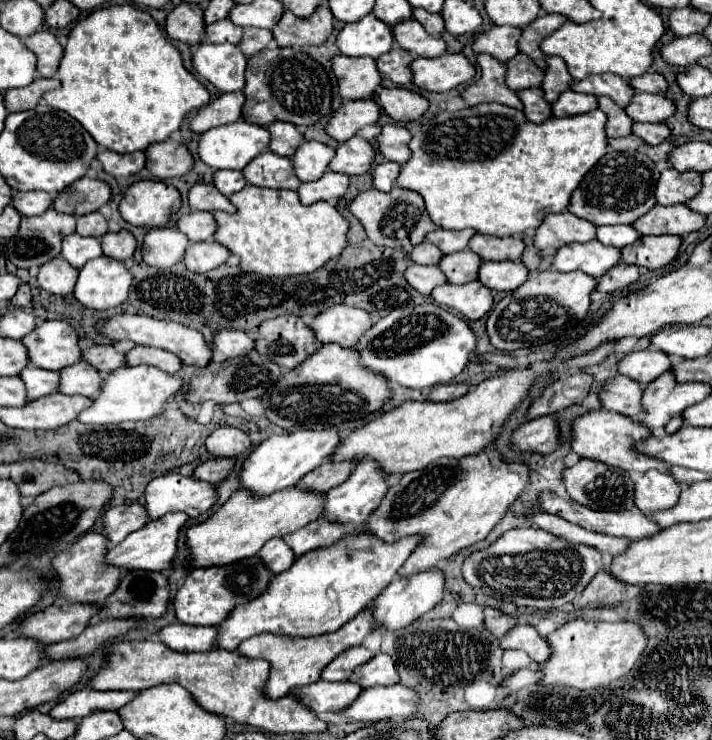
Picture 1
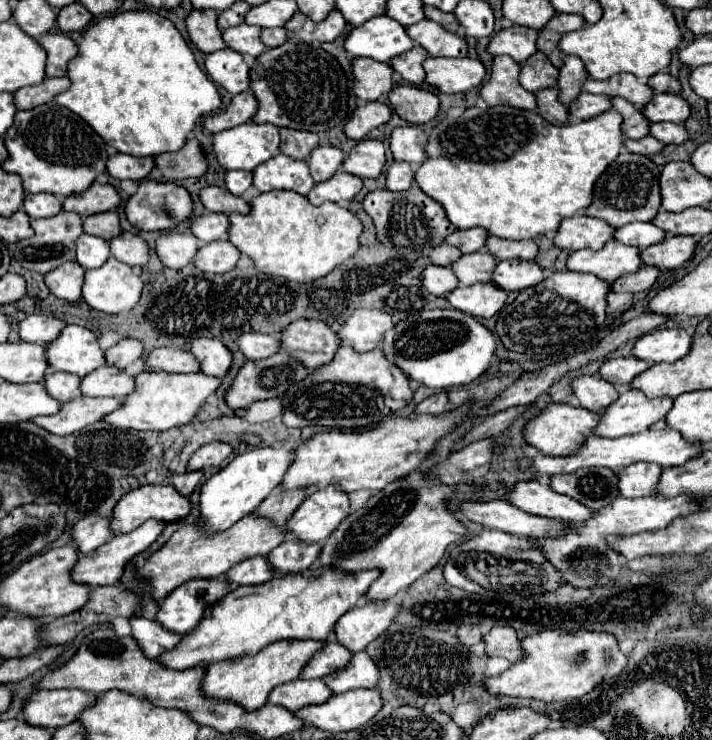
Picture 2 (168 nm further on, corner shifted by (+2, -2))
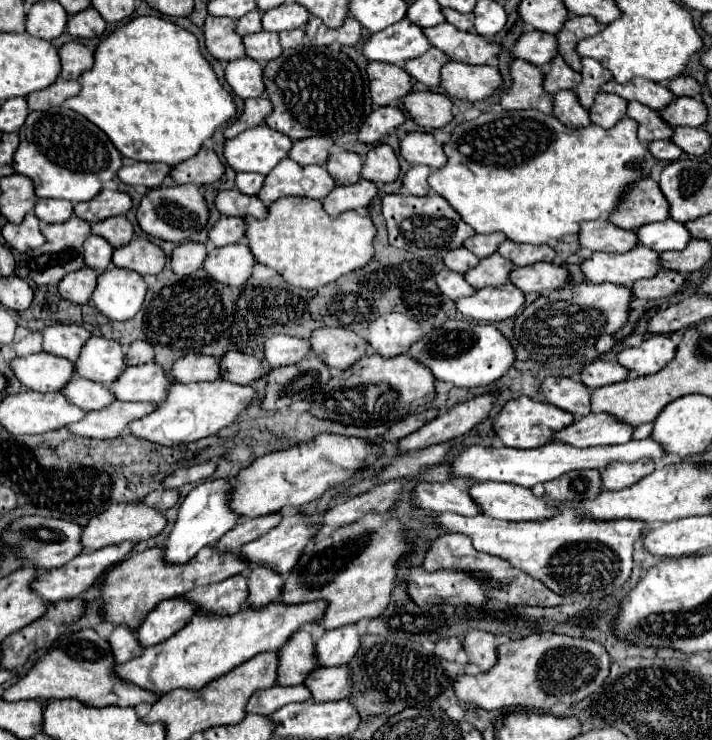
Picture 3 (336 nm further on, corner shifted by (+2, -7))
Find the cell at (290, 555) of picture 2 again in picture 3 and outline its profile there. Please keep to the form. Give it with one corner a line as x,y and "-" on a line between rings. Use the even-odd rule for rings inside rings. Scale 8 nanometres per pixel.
253,567
251,573
247,575
249,581
249,605
261,607
267,605
283,593
283,583
285,579
281,575
275,575
273,571
267,571
267,567

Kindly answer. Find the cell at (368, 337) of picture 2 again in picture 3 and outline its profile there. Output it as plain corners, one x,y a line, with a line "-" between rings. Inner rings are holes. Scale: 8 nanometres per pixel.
391,313
375,319
367,329
367,343
377,355
395,357
401,355
423,335
423,329
401,313

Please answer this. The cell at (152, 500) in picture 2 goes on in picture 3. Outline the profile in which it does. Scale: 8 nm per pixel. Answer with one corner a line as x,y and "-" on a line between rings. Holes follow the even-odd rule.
143,501
133,503
113,503
107,511
93,517
83,529
83,547
85,549
101,549
107,545
117,545
123,541
145,541
153,535
161,533
167,525
167,519
161,511
147,507

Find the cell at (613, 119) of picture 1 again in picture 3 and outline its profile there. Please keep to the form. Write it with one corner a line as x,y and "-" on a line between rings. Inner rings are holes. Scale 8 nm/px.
631,101
627,105
627,117
637,121
637,125
639,125
637,135
639,135
641,143
651,143
655,139
669,139
671,137
673,129
667,123
663,123
655,111
651,111
649,107
645,107
637,101

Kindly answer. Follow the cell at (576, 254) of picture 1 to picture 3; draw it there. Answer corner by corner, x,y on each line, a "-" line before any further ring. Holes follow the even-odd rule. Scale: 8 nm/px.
643,245
627,253
593,253
581,263
581,271
591,283
615,283
633,287
637,279
653,277
659,271
659,255

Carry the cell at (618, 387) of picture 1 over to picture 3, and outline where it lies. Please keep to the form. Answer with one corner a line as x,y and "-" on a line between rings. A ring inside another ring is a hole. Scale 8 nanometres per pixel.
547,377
541,385
541,395
555,407
573,413
571,409
579,409
573,415
589,415
591,413
591,393
593,389
583,387
581,381
569,377

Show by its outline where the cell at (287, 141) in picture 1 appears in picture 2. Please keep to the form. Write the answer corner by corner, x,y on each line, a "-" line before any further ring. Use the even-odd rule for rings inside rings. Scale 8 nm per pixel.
281,130
281,152
295,160
307,160
315,146
319,146
319,136
313,132

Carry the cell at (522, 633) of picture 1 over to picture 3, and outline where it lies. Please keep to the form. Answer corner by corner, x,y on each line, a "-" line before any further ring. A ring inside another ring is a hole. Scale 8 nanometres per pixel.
469,631
463,637
463,649
469,653
471,663
479,665
481,671
489,671
495,665
495,635
487,631

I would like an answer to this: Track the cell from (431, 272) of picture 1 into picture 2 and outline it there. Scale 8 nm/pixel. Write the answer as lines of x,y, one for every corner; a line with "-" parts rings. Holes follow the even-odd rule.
427,266
423,270
423,286
435,296
445,296
459,286
459,280
449,266

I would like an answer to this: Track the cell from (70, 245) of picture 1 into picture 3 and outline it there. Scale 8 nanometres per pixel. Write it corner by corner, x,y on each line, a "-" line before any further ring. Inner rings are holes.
89,235
83,247
85,247
85,265
87,267
91,267
91,269
95,269
99,273
109,269
113,247
103,237

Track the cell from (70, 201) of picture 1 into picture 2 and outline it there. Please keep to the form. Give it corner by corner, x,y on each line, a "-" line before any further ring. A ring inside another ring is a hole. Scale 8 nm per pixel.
93,182
87,192
67,196
63,202
63,210
77,212
81,214
81,218
87,218
91,214
115,210
119,204
121,204
121,196
111,184

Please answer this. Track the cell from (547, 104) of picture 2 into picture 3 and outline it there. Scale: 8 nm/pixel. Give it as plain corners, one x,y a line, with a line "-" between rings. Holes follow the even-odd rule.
559,91
553,95
553,115
567,127
587,127
591,125
587,109
583,109
573,91

